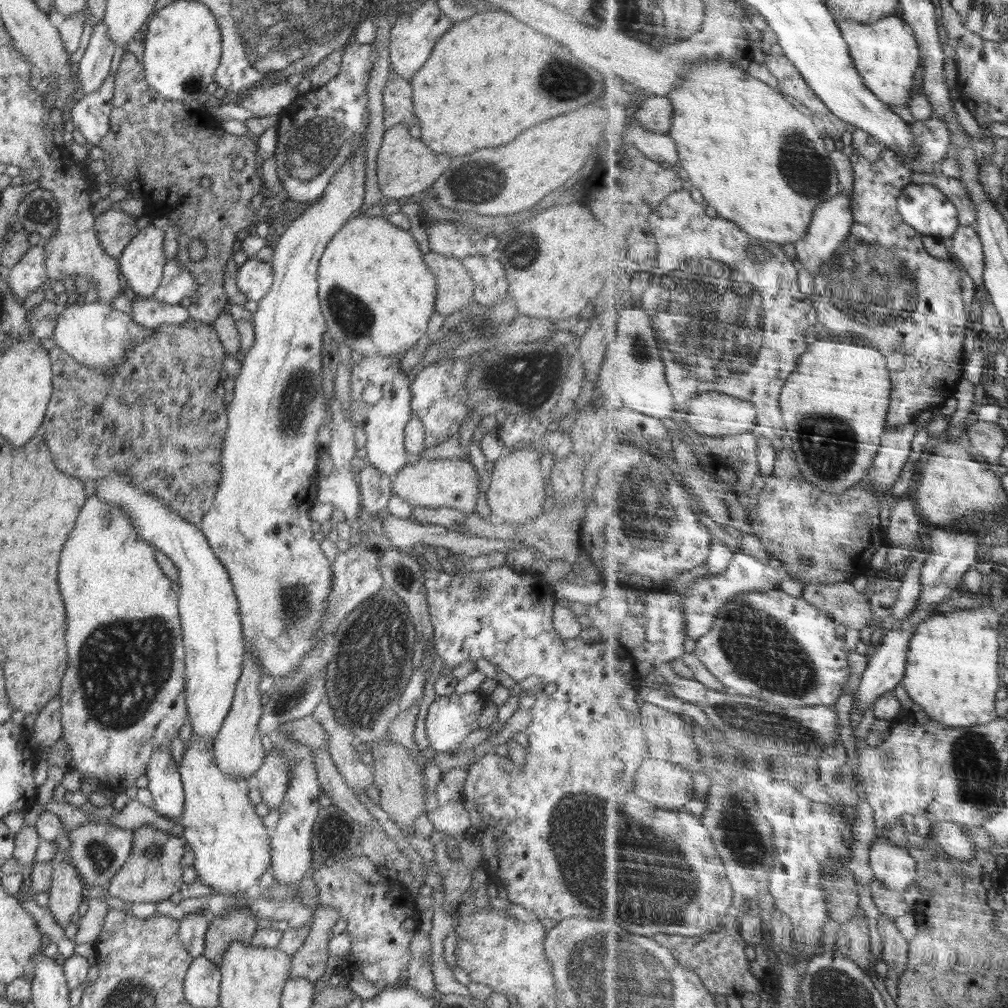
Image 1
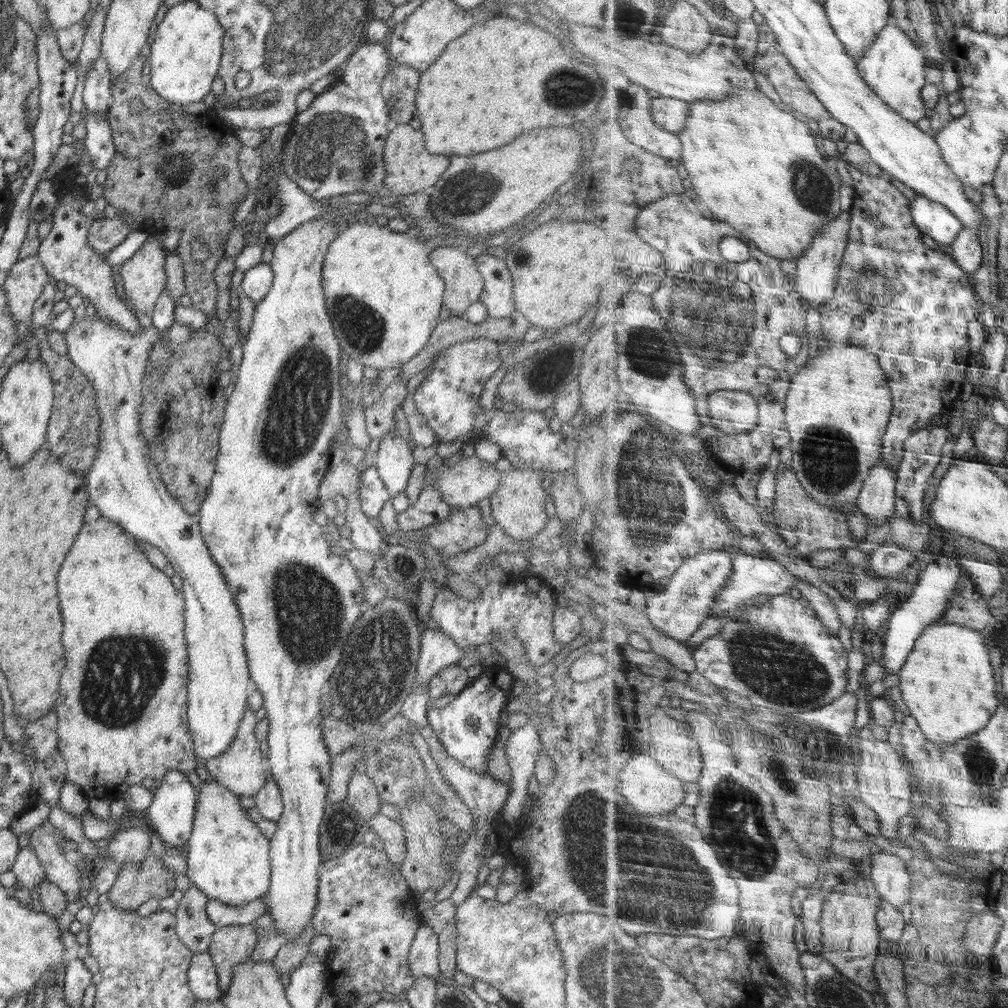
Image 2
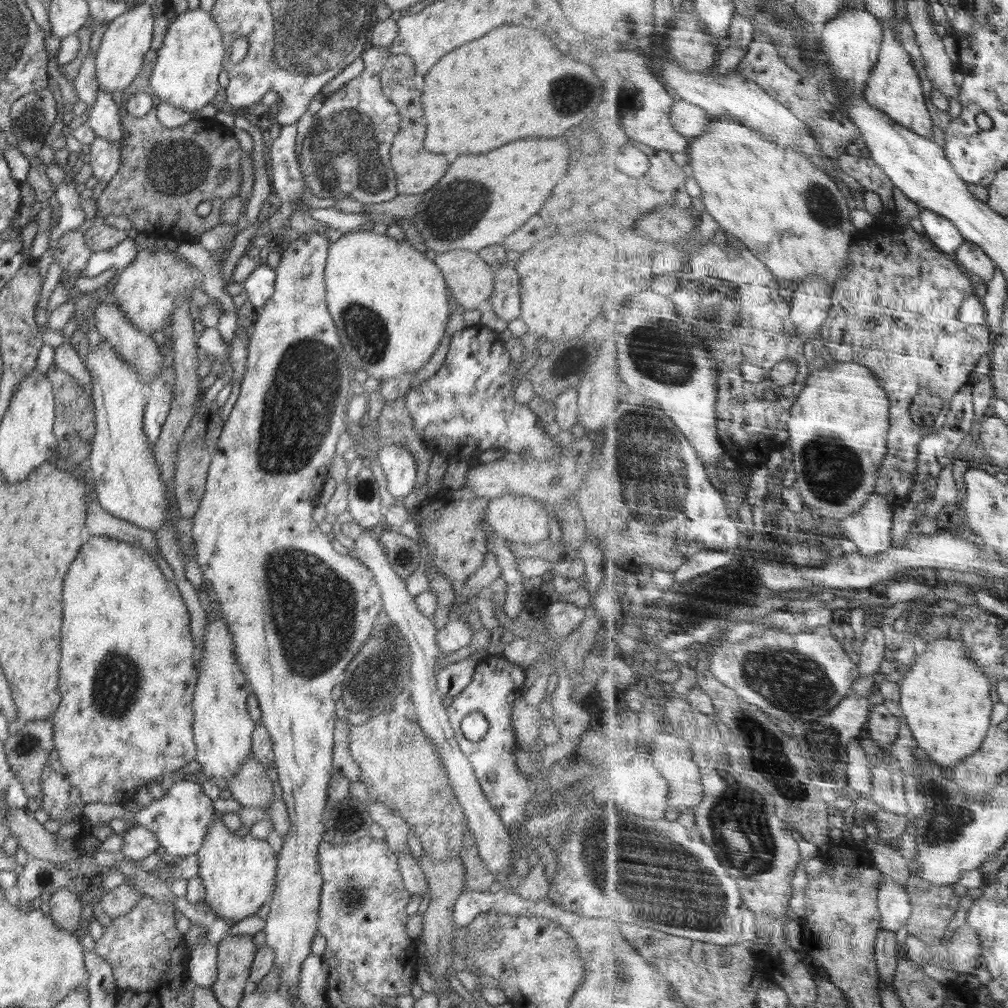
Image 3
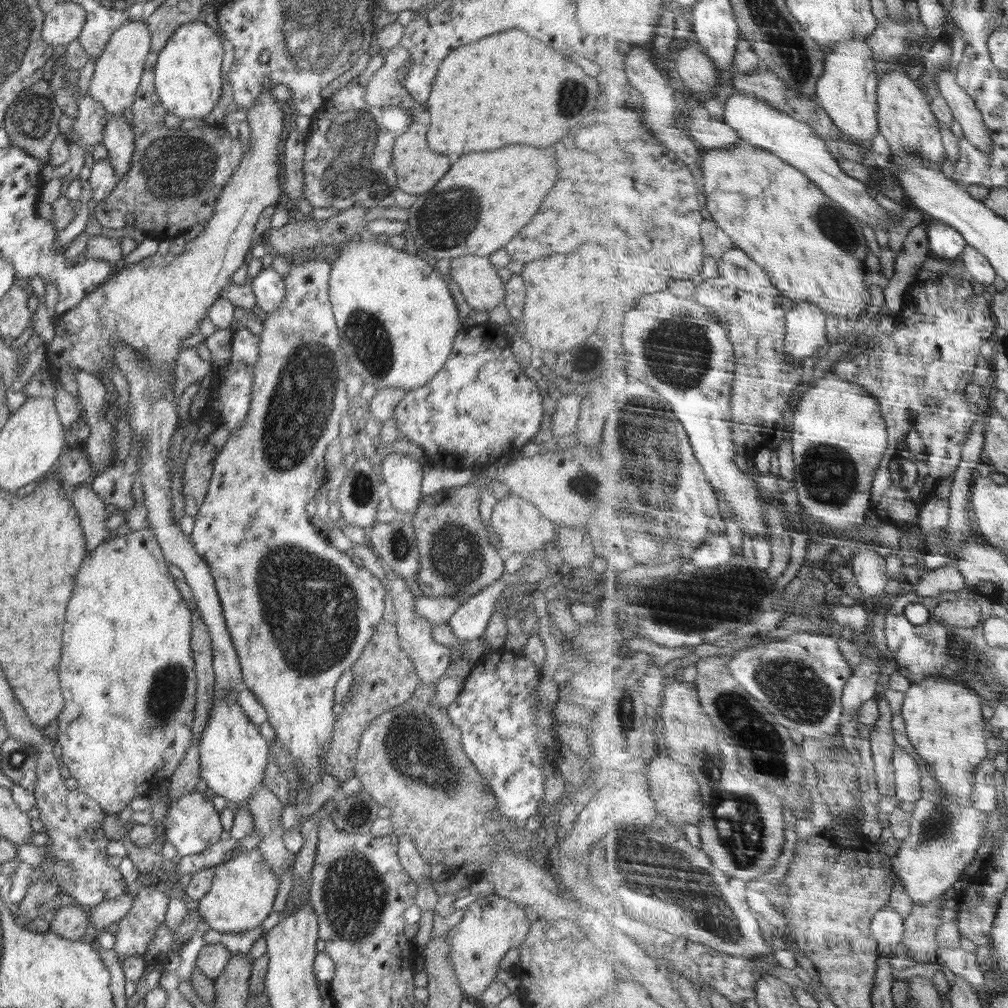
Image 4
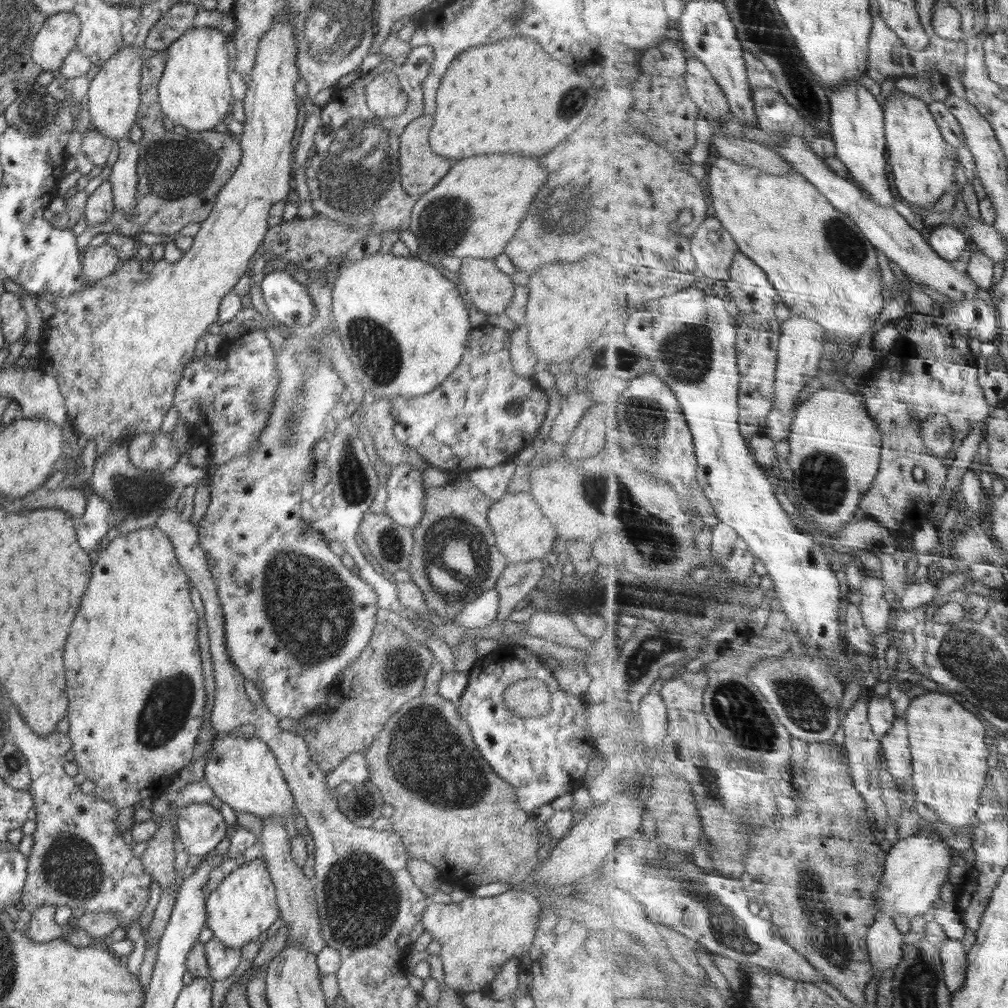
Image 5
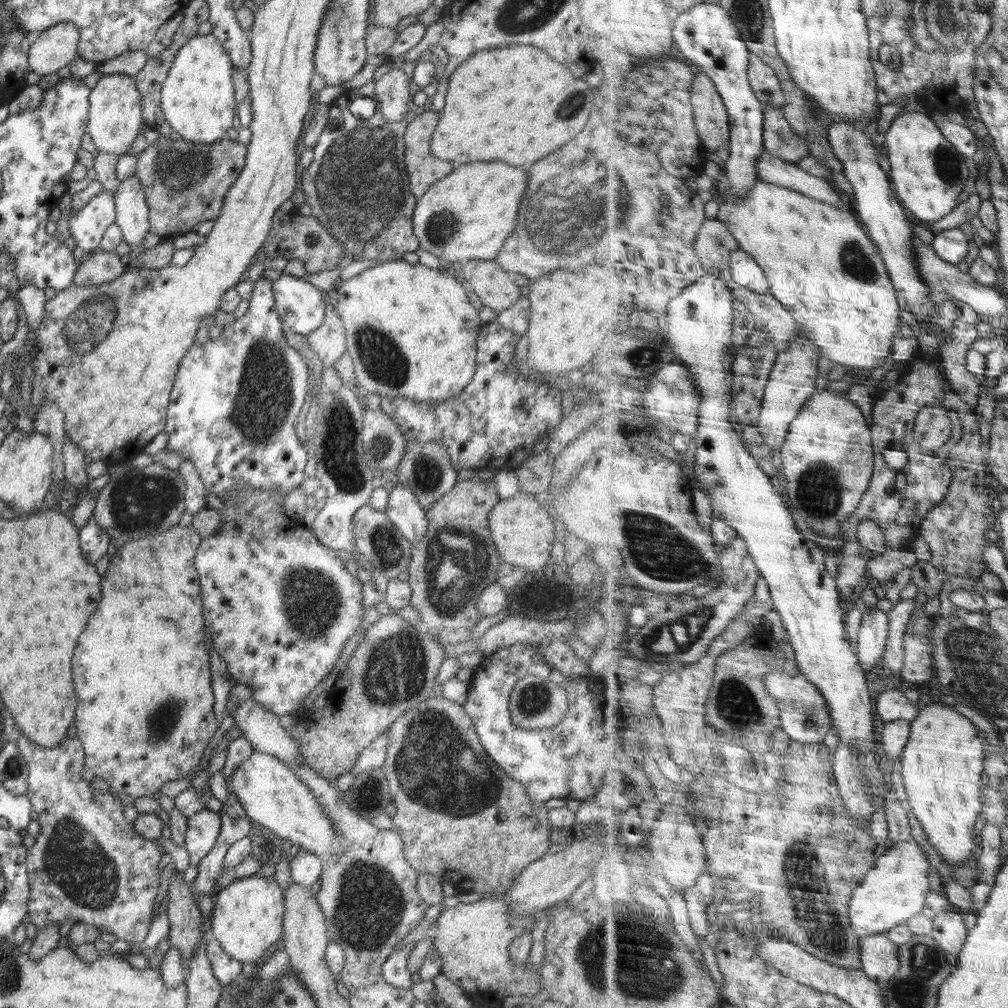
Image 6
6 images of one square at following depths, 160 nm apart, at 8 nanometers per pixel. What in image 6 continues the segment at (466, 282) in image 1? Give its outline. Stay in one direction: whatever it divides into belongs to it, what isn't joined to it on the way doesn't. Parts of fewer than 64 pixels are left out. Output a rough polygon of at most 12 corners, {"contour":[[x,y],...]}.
{"contour":[[495,259],[468,261],[461,272],[496,313],[522,296]]}

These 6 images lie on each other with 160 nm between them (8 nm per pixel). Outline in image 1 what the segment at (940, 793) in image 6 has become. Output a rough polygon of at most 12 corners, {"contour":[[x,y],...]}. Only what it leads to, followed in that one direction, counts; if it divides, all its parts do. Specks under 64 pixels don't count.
{"contour":[[994,606],[924,619],[905,682],[934,722],[998,719]]}

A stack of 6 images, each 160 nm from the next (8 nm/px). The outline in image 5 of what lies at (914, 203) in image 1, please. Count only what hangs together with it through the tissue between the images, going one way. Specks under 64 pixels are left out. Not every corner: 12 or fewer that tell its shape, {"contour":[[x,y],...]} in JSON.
{"contour":[[945,223],[929,237],[946,260],[958,261],[972,239]]}

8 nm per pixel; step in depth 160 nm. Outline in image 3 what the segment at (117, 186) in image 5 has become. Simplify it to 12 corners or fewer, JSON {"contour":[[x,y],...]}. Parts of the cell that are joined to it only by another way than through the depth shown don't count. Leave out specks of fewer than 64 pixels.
{"contour":[[98,90],[87,124],[96,137],[121,147],[120,111]]}

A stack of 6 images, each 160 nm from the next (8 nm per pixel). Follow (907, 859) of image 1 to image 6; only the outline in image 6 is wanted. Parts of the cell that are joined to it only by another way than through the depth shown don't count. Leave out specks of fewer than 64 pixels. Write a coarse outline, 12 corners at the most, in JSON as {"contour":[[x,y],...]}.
{"contour":[[888,933],[862,939],[863,970],[888,985],[901,970]]}

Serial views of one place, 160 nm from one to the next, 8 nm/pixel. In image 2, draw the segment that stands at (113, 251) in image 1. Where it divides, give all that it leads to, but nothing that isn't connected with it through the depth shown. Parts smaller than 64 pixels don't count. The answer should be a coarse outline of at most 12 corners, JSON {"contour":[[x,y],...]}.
{"contour":[[118,216],[95,218],[88,244],[110,254],[129,233]]}

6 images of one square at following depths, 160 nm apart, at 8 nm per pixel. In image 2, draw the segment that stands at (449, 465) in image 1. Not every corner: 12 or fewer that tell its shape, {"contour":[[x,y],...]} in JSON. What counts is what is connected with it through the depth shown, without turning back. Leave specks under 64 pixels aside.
{"contour":[[474,455],[434,479],[445,504],[464,509],[496,493],[502,475]]}

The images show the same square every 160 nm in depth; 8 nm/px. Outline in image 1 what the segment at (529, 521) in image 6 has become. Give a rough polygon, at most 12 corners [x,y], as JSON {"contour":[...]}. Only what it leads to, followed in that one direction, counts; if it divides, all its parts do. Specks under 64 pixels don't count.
{"contour":[[538,449],[495,462],[486,499],[500,525],[542,514],[547,477]]}

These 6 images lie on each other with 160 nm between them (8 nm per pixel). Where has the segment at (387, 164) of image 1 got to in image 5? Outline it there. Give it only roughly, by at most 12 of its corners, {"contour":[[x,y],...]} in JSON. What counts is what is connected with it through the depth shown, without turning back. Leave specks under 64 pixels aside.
{"contour":[[421,113],[400,136],[399,173],[424,194],[450,168],[428,146],[434,118]]}

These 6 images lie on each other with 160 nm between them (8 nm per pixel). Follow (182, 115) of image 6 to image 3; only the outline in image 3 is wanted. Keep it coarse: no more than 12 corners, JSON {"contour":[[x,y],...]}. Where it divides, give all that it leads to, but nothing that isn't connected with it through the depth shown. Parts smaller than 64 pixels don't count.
{"contour":[[209,12],[165,32],[150,87],[194,113],[215,98],[225,55]]}

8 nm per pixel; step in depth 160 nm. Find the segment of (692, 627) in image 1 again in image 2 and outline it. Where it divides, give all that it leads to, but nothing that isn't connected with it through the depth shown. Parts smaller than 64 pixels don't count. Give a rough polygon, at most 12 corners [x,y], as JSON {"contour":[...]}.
{"contour":[[736,551],[711,616],[760,594],[788,594],[798,576],[773,558]]}

